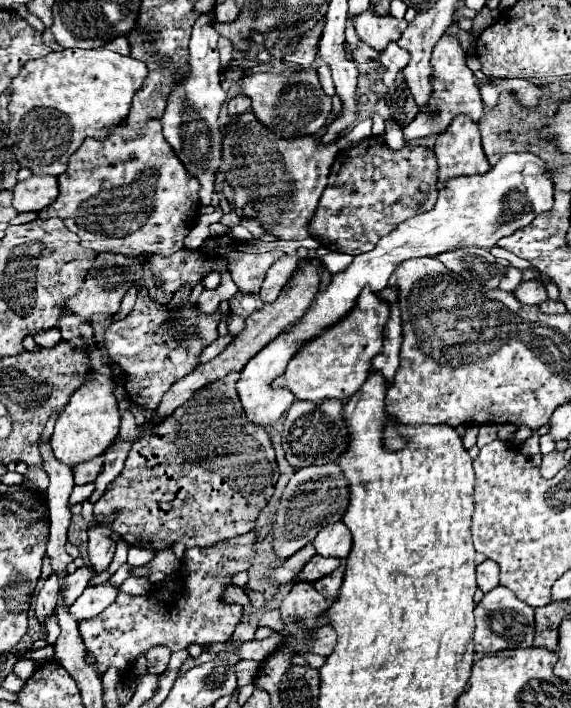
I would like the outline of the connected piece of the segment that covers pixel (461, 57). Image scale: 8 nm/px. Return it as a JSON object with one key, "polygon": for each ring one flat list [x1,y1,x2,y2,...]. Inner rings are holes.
{"polygon":[[444,35,432,53,432,65,434,65,434,93,430,99,430,107,428,111,420,111,418,117,404,127,404,139,420,139,420,137,430,137,430,135,438,135,442,133,456,115,464,113,470,115,472,121,480,121,484,115,484,103,480,99,480,91,478,91,478,83,476,77,472,73,472,69,466,65,466,53,458,43,458,37,454,35]]}

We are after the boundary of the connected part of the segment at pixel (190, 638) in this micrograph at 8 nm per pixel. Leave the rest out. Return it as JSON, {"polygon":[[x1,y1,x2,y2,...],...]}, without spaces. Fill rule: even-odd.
{"polygon":[[250,531,240,537,220,541,206,549,186,549,182,557,184,589,168,591,168,599,156,593,134,597,120,593,118,599,92,619,80,621,80,635,92,657,96,657,98,673,104,675,114,667,120,677,128,677,136,659,146,655,156,645,166,645,170,651,186,649,192,643,210,645,216,641,228,641,242,617,242,605,224,603,224,591,232,585,232,577,240,571,248,571,256,555,256,533]]}

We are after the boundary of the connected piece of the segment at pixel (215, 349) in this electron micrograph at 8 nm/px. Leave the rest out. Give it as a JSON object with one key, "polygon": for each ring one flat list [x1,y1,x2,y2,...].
{"polygon":[[234,335,218,337,214,343,210,343,210,345,204,349,204,355,200,355,200,363,204,363,204,361,210,361,210,359,214,359,216,355,220,355,220,353,226,349,226,345,228,345,232,339,234,339]]}

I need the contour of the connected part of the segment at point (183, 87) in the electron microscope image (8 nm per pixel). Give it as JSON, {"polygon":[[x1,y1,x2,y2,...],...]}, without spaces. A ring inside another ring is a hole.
{"polygon":[[214,11,200,15,194,25,192,39,190,39,190,75,182,83,178,83,168,97,168,107,162,115,164,137,172,145,176,157,186,167,186,171,198,179,200,189,200,203,210,205,214,193,214,179,222,165,222,133,218,115,222,103,226,101,226,91,220,87,220,53,218,53,218,39,220,35,210,25]]}

